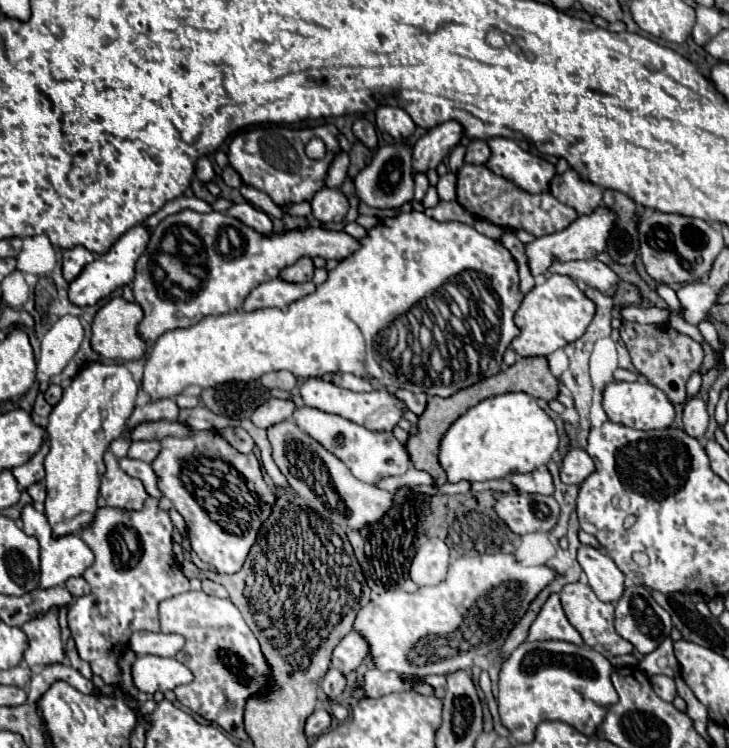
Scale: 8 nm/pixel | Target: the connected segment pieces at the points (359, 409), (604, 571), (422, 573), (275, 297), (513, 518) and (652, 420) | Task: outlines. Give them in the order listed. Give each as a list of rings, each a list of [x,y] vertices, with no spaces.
[[[308,378],[300,386],[300,394],[302,394],[302,400],[306,406],[318,408],[318,410],[324,410],[330,414],[338,414],[346,420],[352,420],[352,422],[362,424],[362,426],[372,428],[372,430],[388,430],[390,432],[404,416],[404,404],[394,394],[390,394],[386,388],[370,392],[370,394],[356,394],[356,392],[340,388],[332,382],[326,382],[322,378]]]
[[[580,546],[578,562],[586,572],[590,588],[602,602],[616,602],[624,592],[624,574],[612,558],[594,546]]]
[[[430,538],[424,542],[410,566],[410,578],[418,586],[440,584],[448,570],[448,546],[442,540]]]
[[[280,278],[276,280],[270,280],[270,282],[264,282],[260,286],[256,286],[244,300],[242,304],[242,310],[244,312],[256,312],[256,310],[262,310],[262,308],[286,308],[288,304],[292,304],[294,300],[310,294],[316,286],[312,282],[306,282],[306,284],[290,284],[290,282],[284,282]]]
[[[504,494],[494,504],[496,514],[514,534],[550,532],[560,514],[560,506],[554,496],[542,494]]]
[[[612,380],[602,390],[602,408],[608,414],[610,422],[624,424],[630,428],[640,430],[654,430],[654,428],[668,428],[674,420],[674,404],[668,400],[668,396],[650,384],[648,380],[636,380],[636,382],[622,382]]]

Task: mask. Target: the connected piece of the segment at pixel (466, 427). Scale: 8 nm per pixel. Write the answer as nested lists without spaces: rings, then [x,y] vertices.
[[[524,392],[490,396],[462,414],[440,440],[440,466],[448,482],[506,478],[512,470],[532,472],[558,450],[558,432],[552,418]]]

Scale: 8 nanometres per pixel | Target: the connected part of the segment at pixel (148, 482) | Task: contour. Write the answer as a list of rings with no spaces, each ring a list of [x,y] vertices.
[[[120,458],[120,468],[128,474],[128,476],[134,476],[138,480],[144,482],[146,486],[146,492],[152,496],[152,498],[160,498],[160,490],[156,486],[156,474],[154,470],[150,468],[150,464],[142,462],[142,460],[132,460],[132,458]]]

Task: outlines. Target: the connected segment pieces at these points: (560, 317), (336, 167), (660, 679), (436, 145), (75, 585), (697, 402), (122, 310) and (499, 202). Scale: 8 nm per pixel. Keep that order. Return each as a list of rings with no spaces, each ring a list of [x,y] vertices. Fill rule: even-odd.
[[[552,274],[540,286],[534,286],[522,300],[514,324],[520,328],[520,334],[512,340],[512,348],[520,356],[546,356],[566,344],[578,340],[596,314],[596,304],[578,288],[570,276]]]
[[[340,152],[340,154],[334,158],[334,162],[332,162],[330,170],[328,170],[326,184],[328,184],[330,188],[340,188],[342,182],[344,182],[344,178],[346,178],[346,174],[348,174],[348,166],[350,166],[348,154],[346,154],[346,152]]]
[[[650,676],[650,684],[654,688],[654,692],[666,700],[666,702],[672,702],[676,698],[676,686],[674,686],[674,680],[668,678],[668,676]]]
[[[456,120],[442,122],[428,130],[416,144],[414,144],[414,172],[436,168],[438,162],[444,160],[444,156],[450,154],[450,150],[464,138],[464,126]]]
[[[76,576],[76,578],[68,578],[64,588],[72,594],[72,596],[82,596],[82,594],[88,594],[88,584],[82,576]]]
[[[692,396],[684,404],[684,430],[690,436],[696,436],[702,440],[704,432],[708,426],[708,412],[706,412],[706,402],[698,396]]]
[[[122,296],[112,298],[106,306],[102,306],[92,322],[92,348],[110,360],[140,360],[146,354],[146,340],[138,334],[138,324],[142,320],[144,312],[140,304],[126,302]]]
[[[464,164],[458,170],[458,186],[456,186],[456,200],[472,214],[482,220],[488,220],[498,226],[510,226],[516,230],[528,230],[534,236],[546,236],[554,234],[558,230],[564,230],[570,222],[576,220],[576,210],[568,208],[566,204],[558,202],[550,192],[530,194],[504,176],[494,174],[486,164]]]

